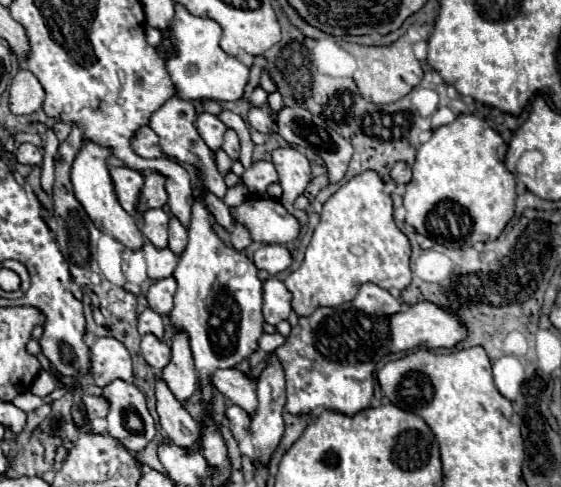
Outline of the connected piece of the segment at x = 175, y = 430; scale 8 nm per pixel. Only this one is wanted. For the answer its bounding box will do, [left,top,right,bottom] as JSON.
[157,374,199,448]

